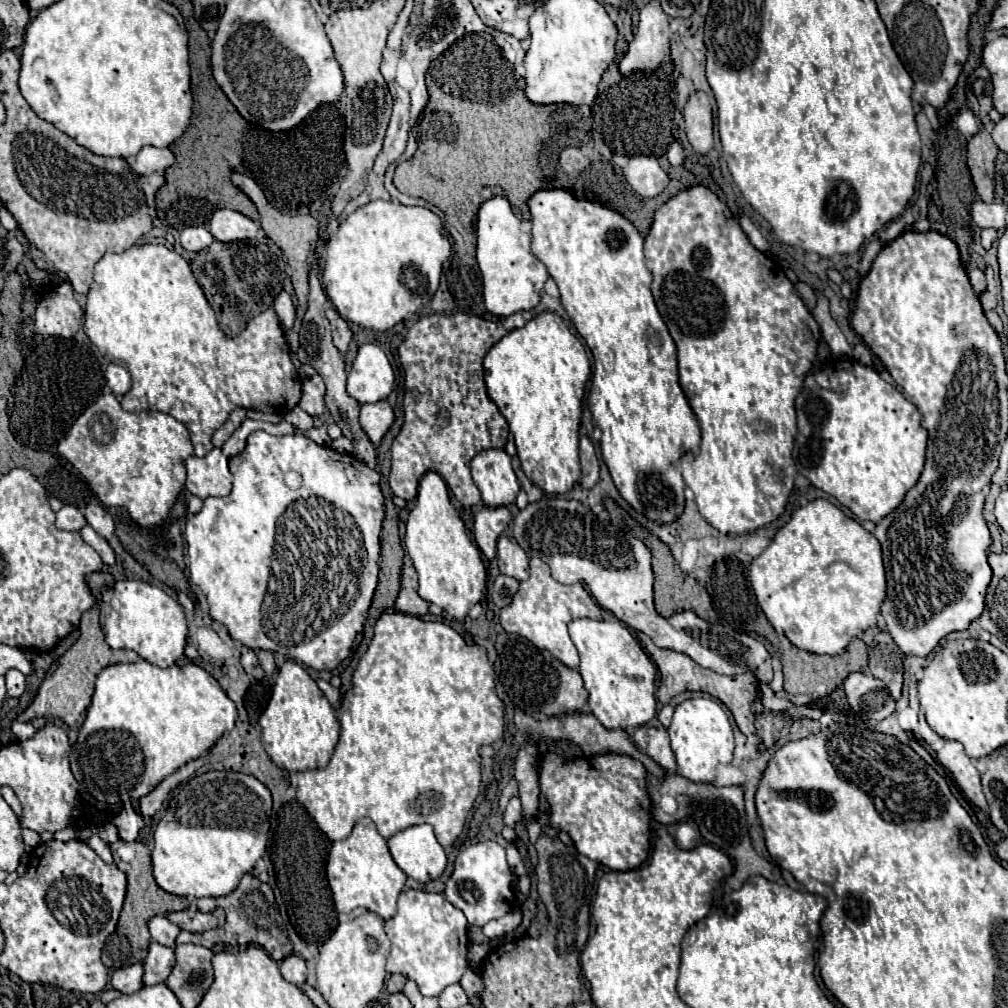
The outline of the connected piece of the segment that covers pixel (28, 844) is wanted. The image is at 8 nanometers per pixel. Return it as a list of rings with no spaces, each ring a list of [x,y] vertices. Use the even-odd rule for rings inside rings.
[[[23,828],[21,834],[23,834],[23,842],[25,842],[25,850],[27,850],[27,852],[31,852],[31,850],[41,842],[39,834],[33,832],[33,830],[29,830],[29,828]]]

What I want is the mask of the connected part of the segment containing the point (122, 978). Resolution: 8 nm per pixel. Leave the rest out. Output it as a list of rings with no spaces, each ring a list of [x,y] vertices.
[[[141,964],[125,966],[113,972],[111,976],[111,986],[123,994],[133,994],[143,988],[141,984]]]

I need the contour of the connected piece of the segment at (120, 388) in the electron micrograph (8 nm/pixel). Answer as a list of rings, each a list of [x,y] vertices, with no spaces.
[[[109,364],[107,366],[105,380],[107,380],[107,386],[113,390],[115,396],[123,396],[131,388],[131,376],[129,376],[129,372],[123,366],[119,366],[119,364]]]

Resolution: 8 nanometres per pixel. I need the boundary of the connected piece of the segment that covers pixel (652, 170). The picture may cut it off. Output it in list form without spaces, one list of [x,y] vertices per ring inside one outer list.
[[[649,156],[629,158],[629,164],[627,164],[627,168],[623,168],[623,174],[625,174],[627,182],[631,184],[631,188],[641,198],[655,198],[669,184],[667,172],[661,170],[657,158],[649,158]]]

